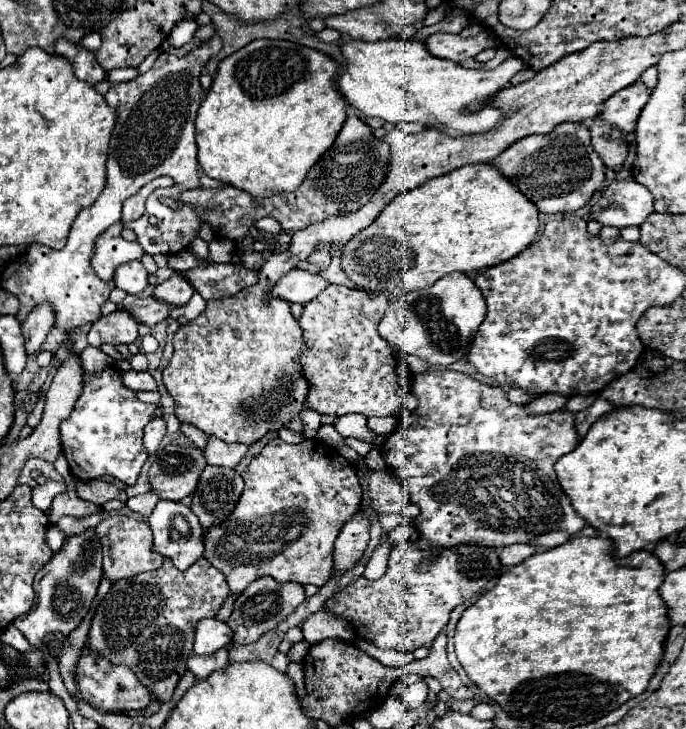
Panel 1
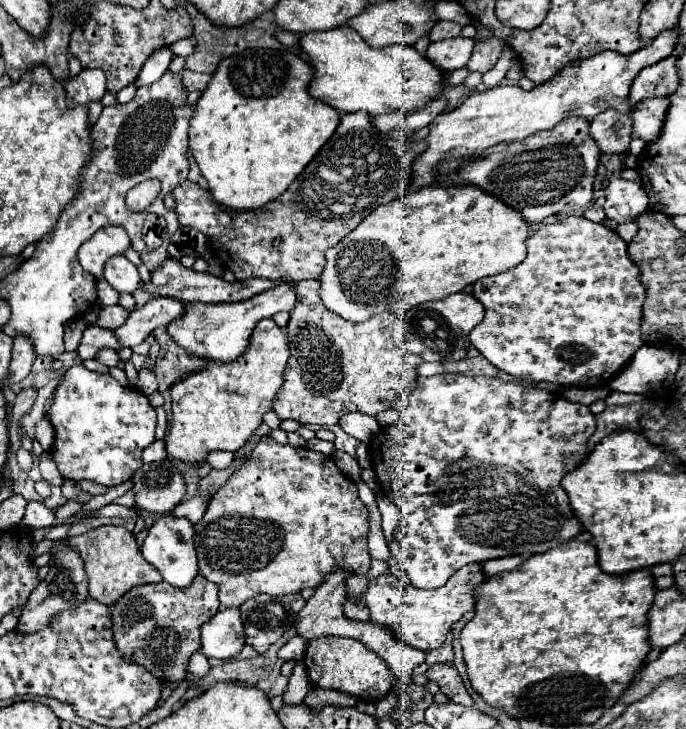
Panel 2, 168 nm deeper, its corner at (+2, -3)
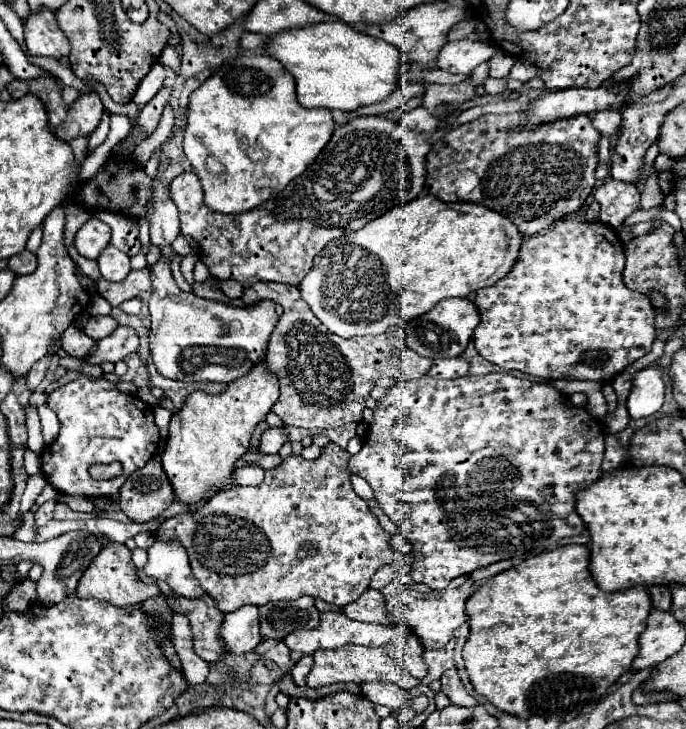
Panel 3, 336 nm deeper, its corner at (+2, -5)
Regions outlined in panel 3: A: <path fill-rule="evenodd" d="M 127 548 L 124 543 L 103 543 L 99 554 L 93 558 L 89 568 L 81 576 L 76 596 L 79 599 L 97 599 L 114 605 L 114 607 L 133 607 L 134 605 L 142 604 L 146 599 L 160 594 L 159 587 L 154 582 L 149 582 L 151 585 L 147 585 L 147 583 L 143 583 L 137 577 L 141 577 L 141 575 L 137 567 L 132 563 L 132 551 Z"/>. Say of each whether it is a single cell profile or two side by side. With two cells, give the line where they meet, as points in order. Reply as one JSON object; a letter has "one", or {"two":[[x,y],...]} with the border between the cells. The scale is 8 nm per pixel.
{"A":"one"}

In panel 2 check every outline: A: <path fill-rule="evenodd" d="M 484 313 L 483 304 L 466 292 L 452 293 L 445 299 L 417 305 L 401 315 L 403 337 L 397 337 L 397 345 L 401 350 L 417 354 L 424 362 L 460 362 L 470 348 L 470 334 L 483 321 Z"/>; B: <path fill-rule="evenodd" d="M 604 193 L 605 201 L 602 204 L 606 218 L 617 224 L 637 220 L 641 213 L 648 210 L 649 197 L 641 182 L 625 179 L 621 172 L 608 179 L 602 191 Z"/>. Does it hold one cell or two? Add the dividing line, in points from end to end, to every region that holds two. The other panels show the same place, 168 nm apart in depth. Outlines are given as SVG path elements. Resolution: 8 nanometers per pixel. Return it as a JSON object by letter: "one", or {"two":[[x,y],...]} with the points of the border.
{"A":"one","B":"one"}

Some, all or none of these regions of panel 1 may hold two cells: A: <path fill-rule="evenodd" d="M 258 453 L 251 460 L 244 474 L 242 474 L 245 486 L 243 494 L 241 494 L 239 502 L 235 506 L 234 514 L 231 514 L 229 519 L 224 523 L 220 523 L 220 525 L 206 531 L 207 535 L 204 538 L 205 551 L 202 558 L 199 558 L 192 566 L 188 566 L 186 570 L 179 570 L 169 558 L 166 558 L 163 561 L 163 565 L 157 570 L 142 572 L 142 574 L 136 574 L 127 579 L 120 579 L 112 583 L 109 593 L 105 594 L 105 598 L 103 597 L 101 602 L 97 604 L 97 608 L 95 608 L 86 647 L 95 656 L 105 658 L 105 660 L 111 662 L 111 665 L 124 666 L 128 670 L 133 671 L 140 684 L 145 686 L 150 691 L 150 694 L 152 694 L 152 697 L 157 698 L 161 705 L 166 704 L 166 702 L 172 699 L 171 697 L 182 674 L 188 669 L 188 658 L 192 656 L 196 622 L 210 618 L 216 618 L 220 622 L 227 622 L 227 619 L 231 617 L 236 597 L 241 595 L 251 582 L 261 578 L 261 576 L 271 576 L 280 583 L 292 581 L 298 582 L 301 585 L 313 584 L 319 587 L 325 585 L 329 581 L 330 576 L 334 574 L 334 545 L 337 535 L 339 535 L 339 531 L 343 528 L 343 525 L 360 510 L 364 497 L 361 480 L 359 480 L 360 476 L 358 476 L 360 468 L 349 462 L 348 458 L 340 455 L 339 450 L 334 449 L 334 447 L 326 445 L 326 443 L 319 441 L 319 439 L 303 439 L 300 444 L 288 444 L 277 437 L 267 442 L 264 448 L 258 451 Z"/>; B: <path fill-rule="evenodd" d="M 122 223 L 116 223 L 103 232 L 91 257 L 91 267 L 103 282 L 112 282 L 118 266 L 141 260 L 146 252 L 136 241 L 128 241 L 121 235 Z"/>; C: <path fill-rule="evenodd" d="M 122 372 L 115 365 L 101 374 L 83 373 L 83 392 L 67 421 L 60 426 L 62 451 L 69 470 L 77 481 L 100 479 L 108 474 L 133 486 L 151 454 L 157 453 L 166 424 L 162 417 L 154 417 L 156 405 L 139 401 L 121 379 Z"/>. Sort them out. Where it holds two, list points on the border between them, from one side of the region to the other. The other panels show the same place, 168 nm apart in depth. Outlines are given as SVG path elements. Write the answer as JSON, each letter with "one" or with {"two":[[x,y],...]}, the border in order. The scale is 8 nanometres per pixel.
{"A":{"two":[[203,557],[223,574],[229,589],[229,594],[215,617]]},"B":"one","C":{"two":[[153,416],[144,426],[142,435],[143,446],[149,455]]}}

